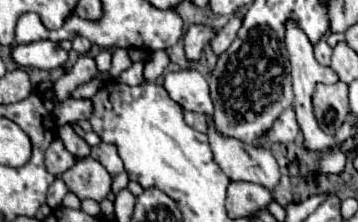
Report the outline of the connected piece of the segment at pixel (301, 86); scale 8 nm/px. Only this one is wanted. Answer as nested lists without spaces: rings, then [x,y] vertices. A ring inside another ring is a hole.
[[[285,21],[285,45],[289,51],[289,61],[291,61],[291,77],[293,77],[293,93],[295,93],[293,109],[297,113],[297,123],[305,135],[305,147],[313,149],[313,151],[315,149],[327,149],[333,145],[333,137],[325,137],[325,133],[319,129],[317,119],[313,115],[313,107],[311,107],[311,95],[313,95],[317,83],[335,83],[339,79],[329,67],[323,67],[315,61],[313,45],[307,39],[307,35],[303,33],[303,29],[299,29],[299,25],[295,25],[295,21]]]

